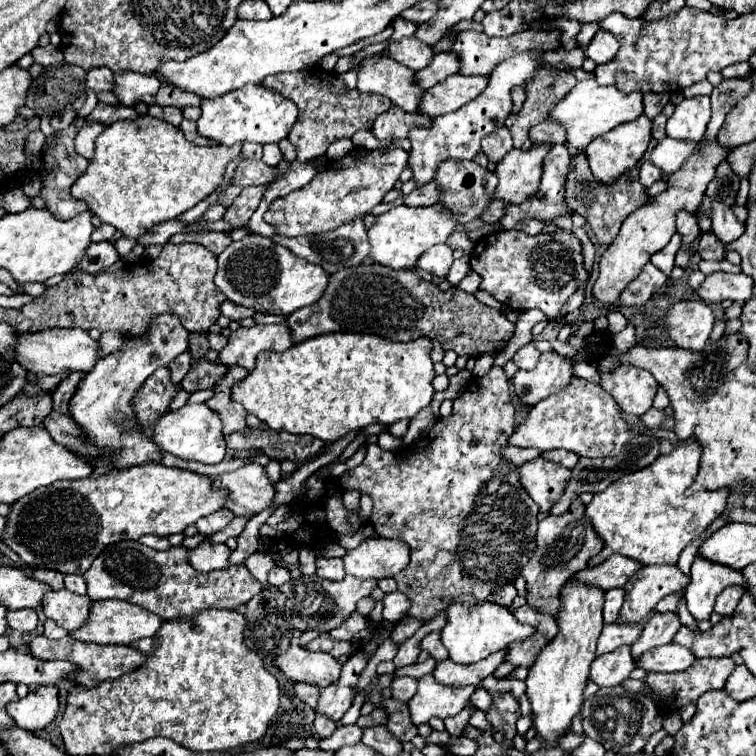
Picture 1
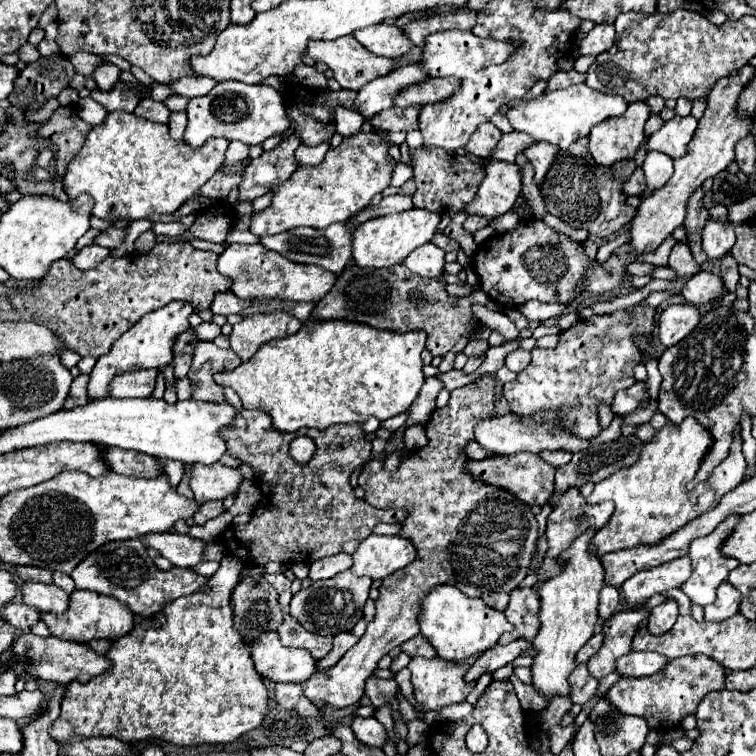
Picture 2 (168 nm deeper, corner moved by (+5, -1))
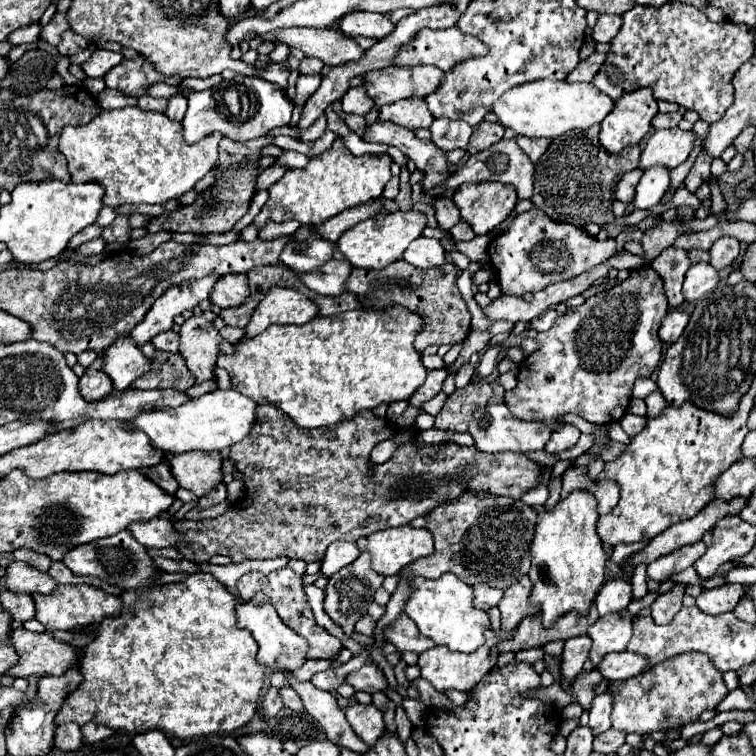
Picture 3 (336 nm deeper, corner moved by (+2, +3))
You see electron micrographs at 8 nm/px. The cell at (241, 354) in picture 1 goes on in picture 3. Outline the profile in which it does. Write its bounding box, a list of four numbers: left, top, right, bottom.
[244,288,318,338]

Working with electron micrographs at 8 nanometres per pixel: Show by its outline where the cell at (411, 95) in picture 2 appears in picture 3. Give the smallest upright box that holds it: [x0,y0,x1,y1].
[364,66,444,106]

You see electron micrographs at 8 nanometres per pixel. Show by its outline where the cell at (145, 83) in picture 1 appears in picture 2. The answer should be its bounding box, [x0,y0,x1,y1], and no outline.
[93,62,121,92]

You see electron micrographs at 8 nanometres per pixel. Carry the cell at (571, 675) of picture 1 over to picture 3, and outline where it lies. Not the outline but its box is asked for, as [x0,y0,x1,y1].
[528,492,606,628]

